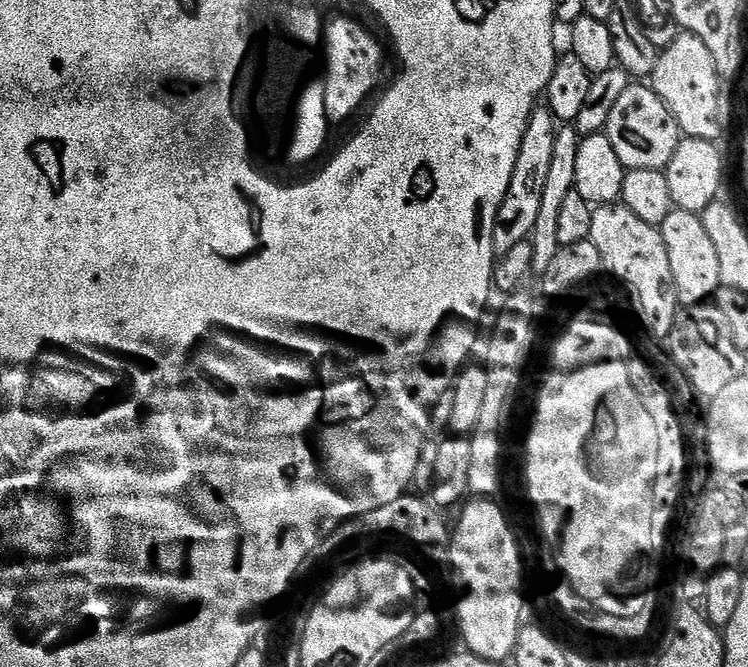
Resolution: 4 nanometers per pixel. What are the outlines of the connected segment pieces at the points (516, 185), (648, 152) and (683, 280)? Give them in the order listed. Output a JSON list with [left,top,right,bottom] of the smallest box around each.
[[494,107,558,257],[606,82,682,170],[658,208,720,306]]

